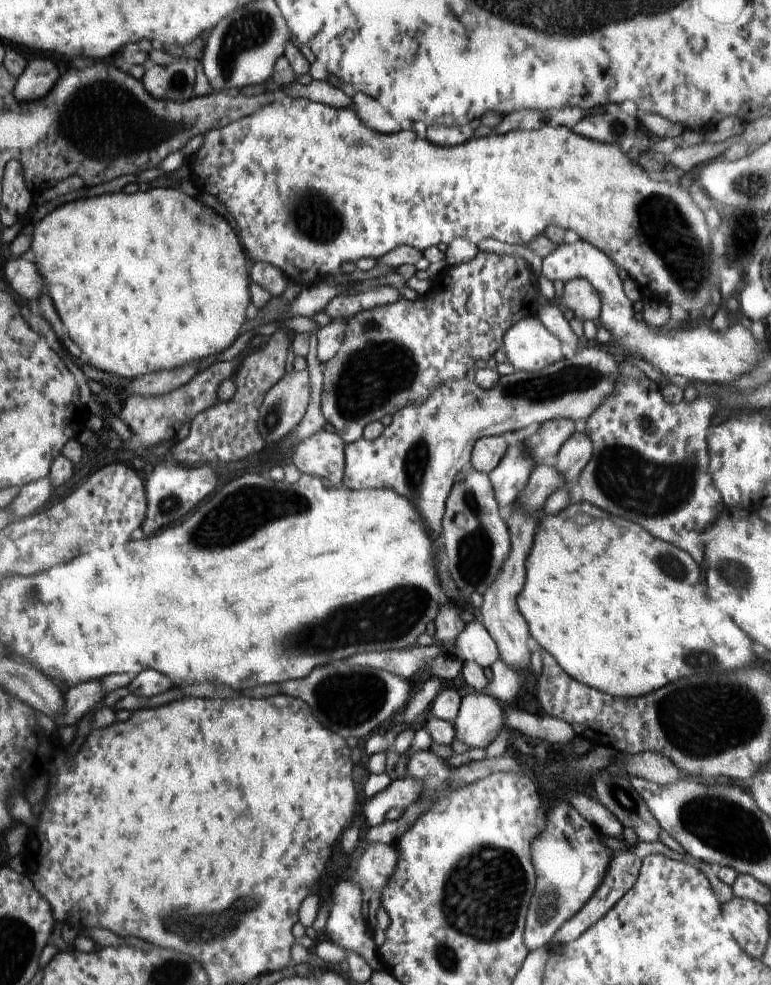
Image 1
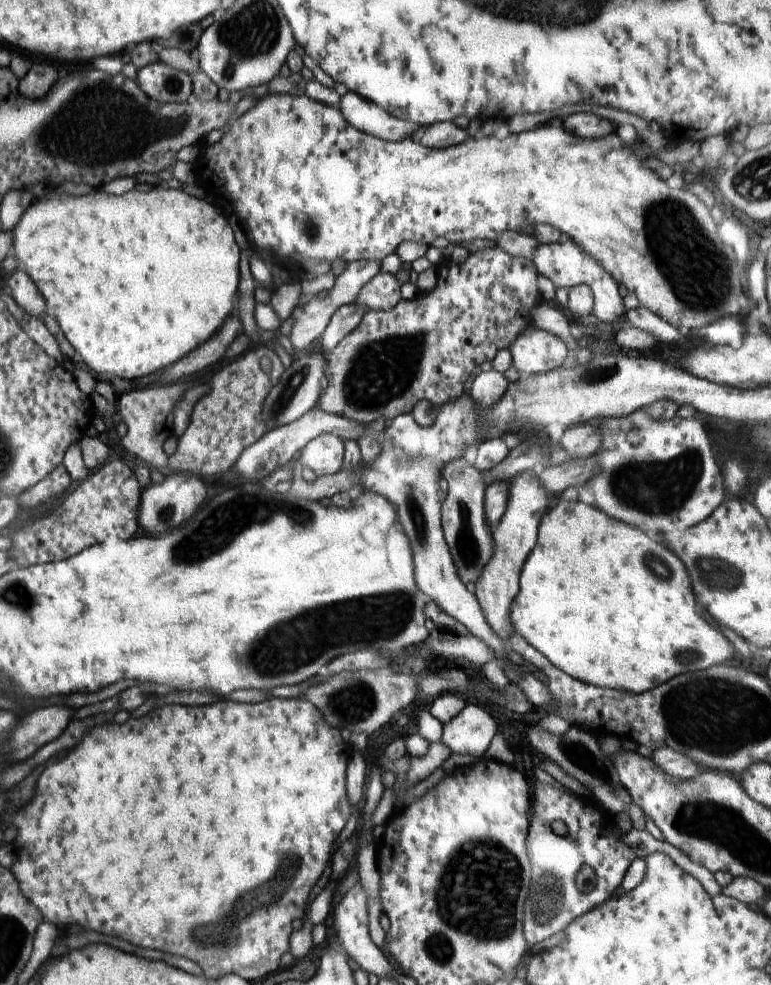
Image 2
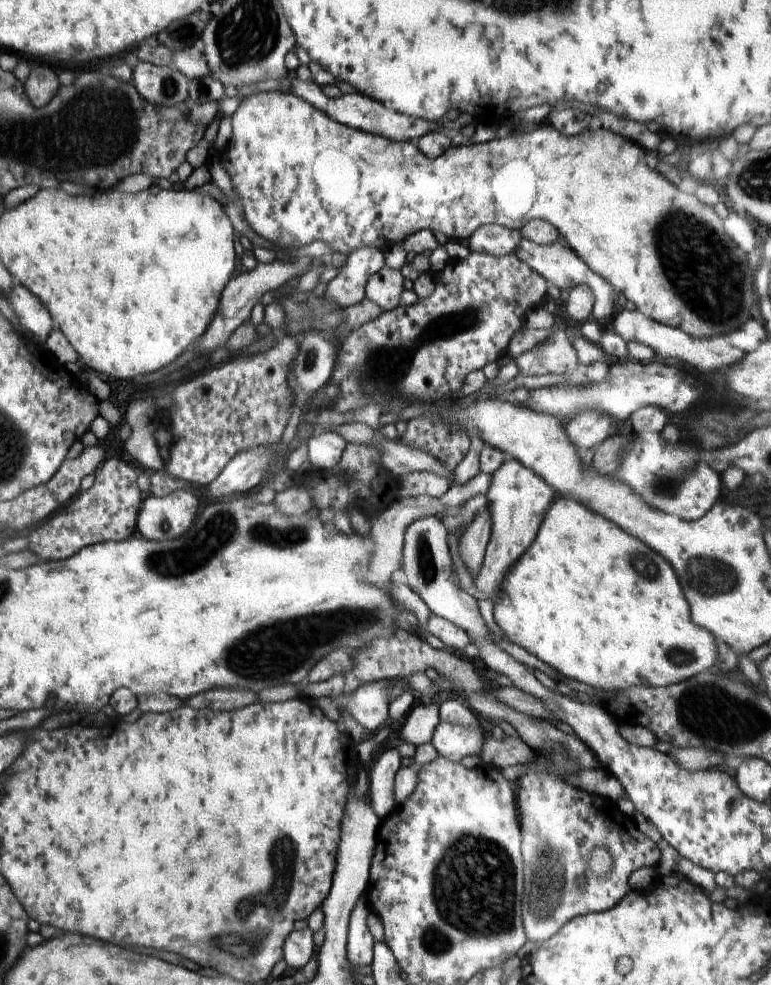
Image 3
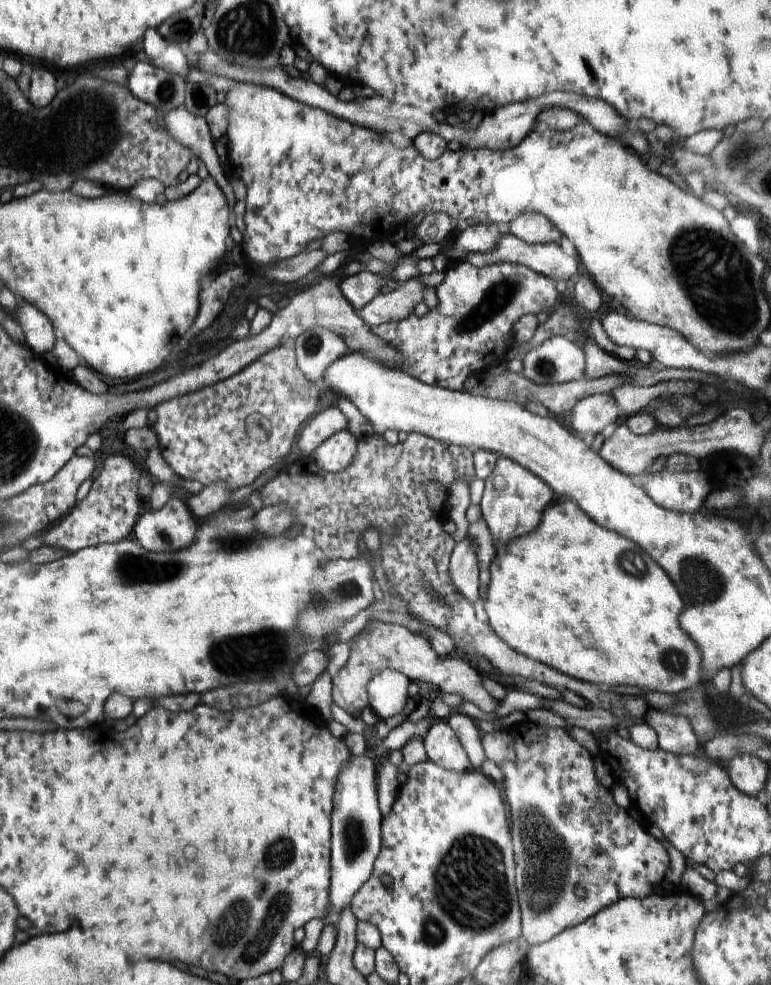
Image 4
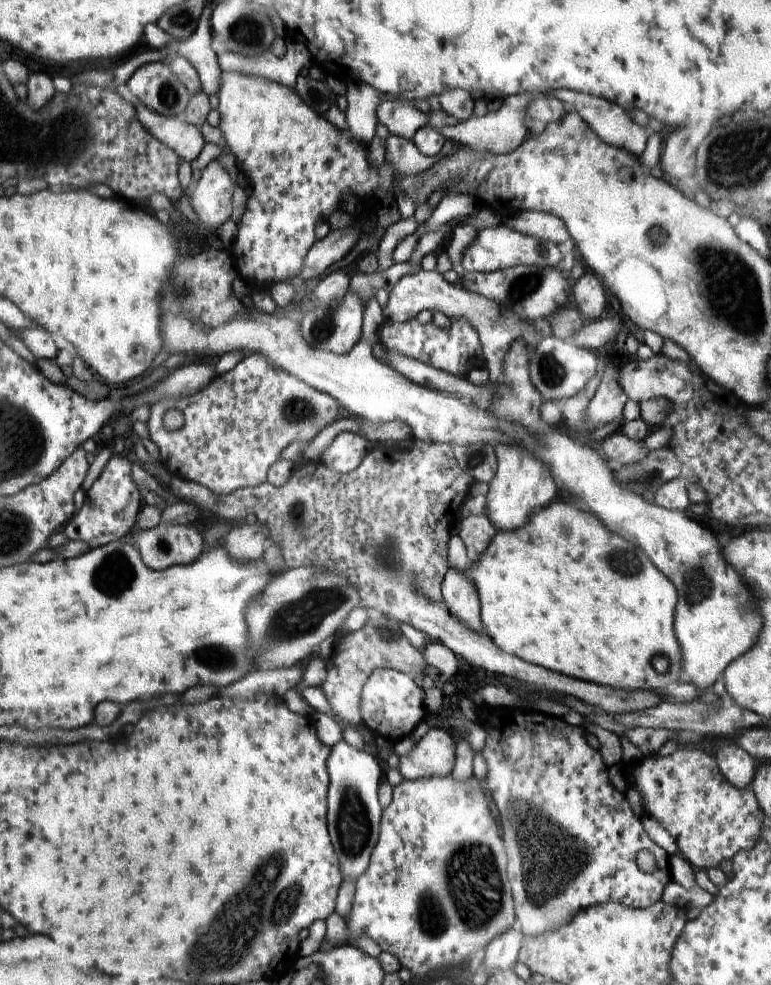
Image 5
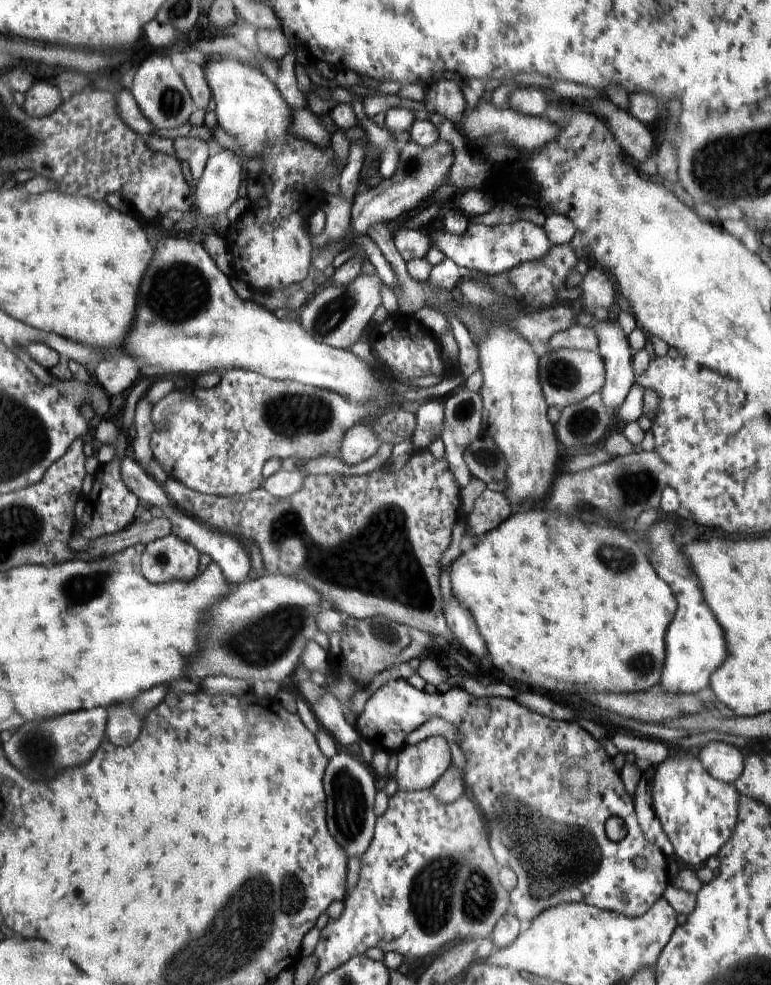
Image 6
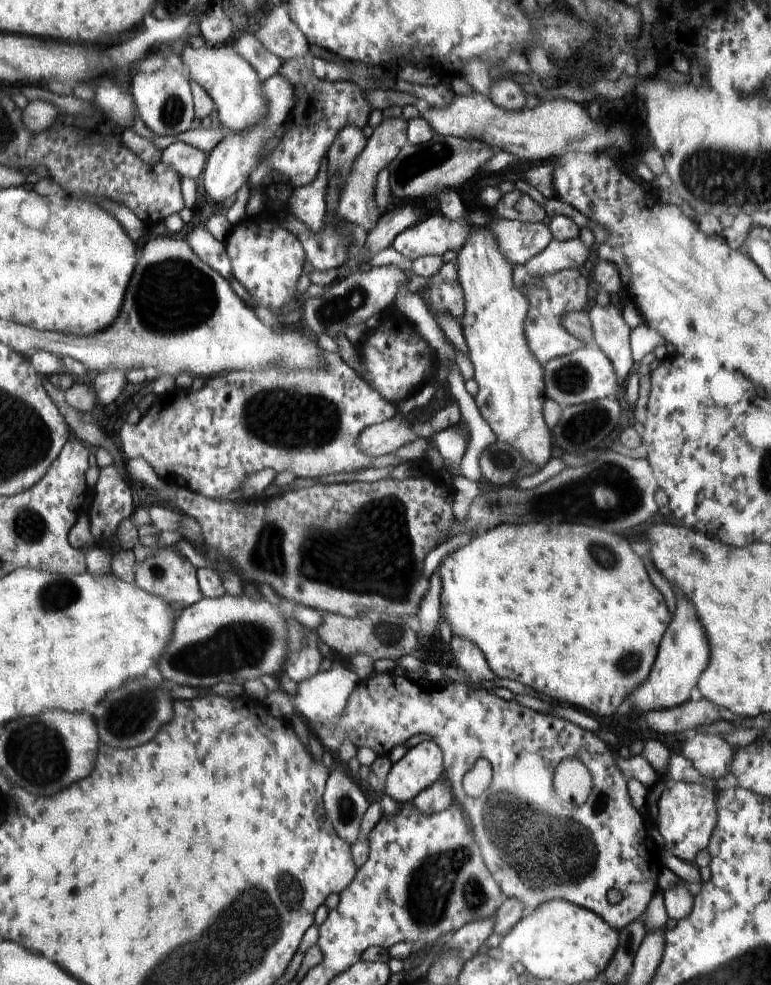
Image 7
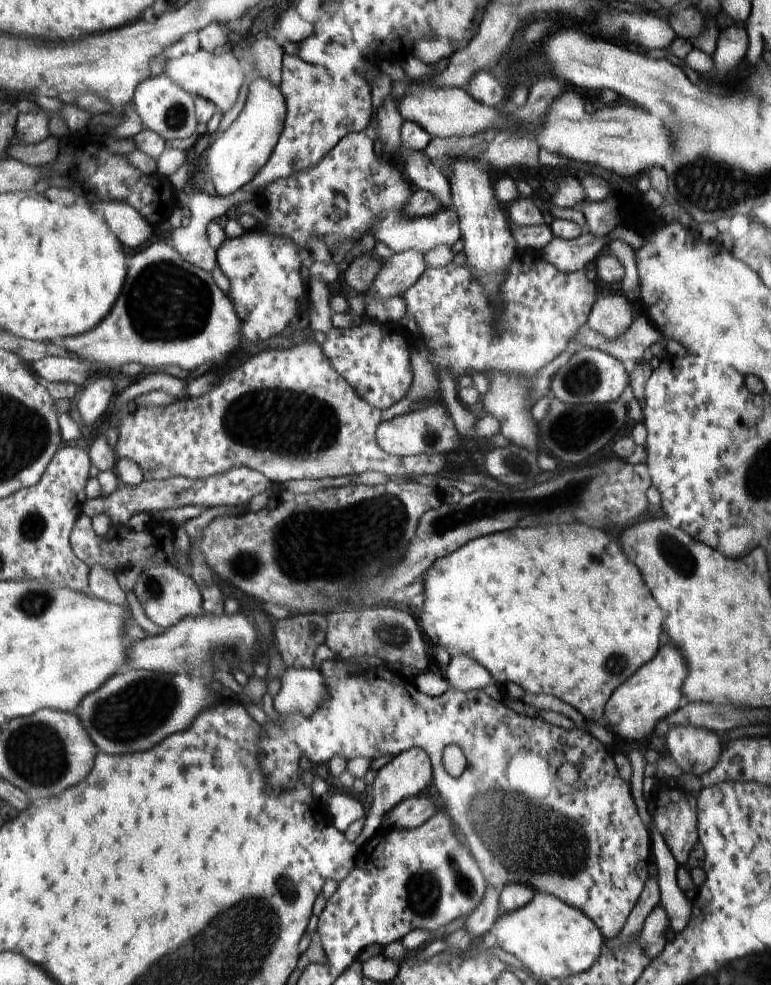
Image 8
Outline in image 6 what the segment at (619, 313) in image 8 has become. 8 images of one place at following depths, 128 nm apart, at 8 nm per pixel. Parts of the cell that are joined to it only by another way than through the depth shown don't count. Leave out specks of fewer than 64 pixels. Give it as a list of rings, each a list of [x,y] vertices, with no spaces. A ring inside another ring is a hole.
[[[586,310],[576,316],[576,325],[582,325],[592,328],[592,332],[598,336],[598,354],[603,360],[605,368],[604,386],[601,390],[602,404],[606,406],[606,410],[612,410],[615,413],[626,400],[626,396],[630,392],[634,384],[634,372],[632,370],[633,351],[628,344],[628,337],[622,330],[618,322],[610,322],[605,320],[596,320],[590,311]]]

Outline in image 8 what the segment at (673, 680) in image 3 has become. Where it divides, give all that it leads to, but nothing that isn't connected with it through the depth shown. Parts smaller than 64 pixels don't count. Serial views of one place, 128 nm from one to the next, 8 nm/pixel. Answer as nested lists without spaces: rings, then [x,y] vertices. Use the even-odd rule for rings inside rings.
[[[546,524],[546,526],[534,526],[534,528],[514,528],[514,530],[475,538],[448,556],[435,560],[421,579],[425,598],[423,607],[419,608],[415,616],[424,636],[432,638],[436,648],[438,646],[446,648],[451,658],[466,655],[476,660],[493,677],[492,684],[503,687],[506,682],[514,682],[520,688],[524,688],[526,693],[552,694],[562,702],[566,700],[566,704],[580,712],[586,722],[601,723],[605,704],[609,701],[610,695],[645,662],[648,662],[658,650],[664,614],[654,604],[652,594],[648,592],[638,568],[624,556],[618,542],[612,542],[602,530],[592,530],[582,524]]]

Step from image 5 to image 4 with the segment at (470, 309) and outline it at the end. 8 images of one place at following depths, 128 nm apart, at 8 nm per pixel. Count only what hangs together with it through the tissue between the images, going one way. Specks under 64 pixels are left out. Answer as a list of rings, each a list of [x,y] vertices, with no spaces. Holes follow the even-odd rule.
[[[418,279],[404,281],[391,292],[375,296],[358,315],[369,327],[404,320],[423,301],[427,288]]]

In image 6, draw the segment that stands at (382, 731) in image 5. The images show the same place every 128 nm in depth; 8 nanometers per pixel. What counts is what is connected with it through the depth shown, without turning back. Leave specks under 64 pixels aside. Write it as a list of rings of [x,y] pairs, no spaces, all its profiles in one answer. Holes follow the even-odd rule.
[[[390,679],[368,698],[363,712],[355,718],[354,728],[374,751],[385,750],[391,754],[398,753],[405,746],[410,732],[432,718],[442,718],[458,730],[457,744],[466,758],[466,766],[461,770],[463,782],[479,810],[482,812],[488,808],[488,840],[496,862],[500,866],[510,866],[518,876],[518,884],[509,892],[507,913],[517,916],[523,926],[543,910],[560,903],[586,903],[638,918],[663,896],[670,879],[666,854],[644,837],[636,819],[633,796],[624,788],[612,758],[604,751],[601,742],[576,721],[551,719],[530,710],[516,699],[492,695],[476,697],[456,685],[445,693],[429,694],[424,689],[416,689],[406,679]],[[573,766],[584,769],[589,775],[589,794],[584,801],[578,802],[562,786],[564,772]],[[510,808],[518,808],[518,812],[508,812]],[[611,816],[623,818],[627,830],[626,836],[617,842],[608,839],[604,829]],[[638,856],[645,862],[642,866],[634,863]]]

